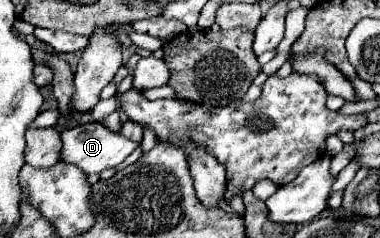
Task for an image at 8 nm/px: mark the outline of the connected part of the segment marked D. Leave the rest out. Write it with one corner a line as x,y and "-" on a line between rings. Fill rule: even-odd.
86,123
86,125
76,125
70,129
62,131
62,161
74,163
80,167
84,173
100,173
104,169
120,165
138,145
124,137
122,133
114,133
102,123

